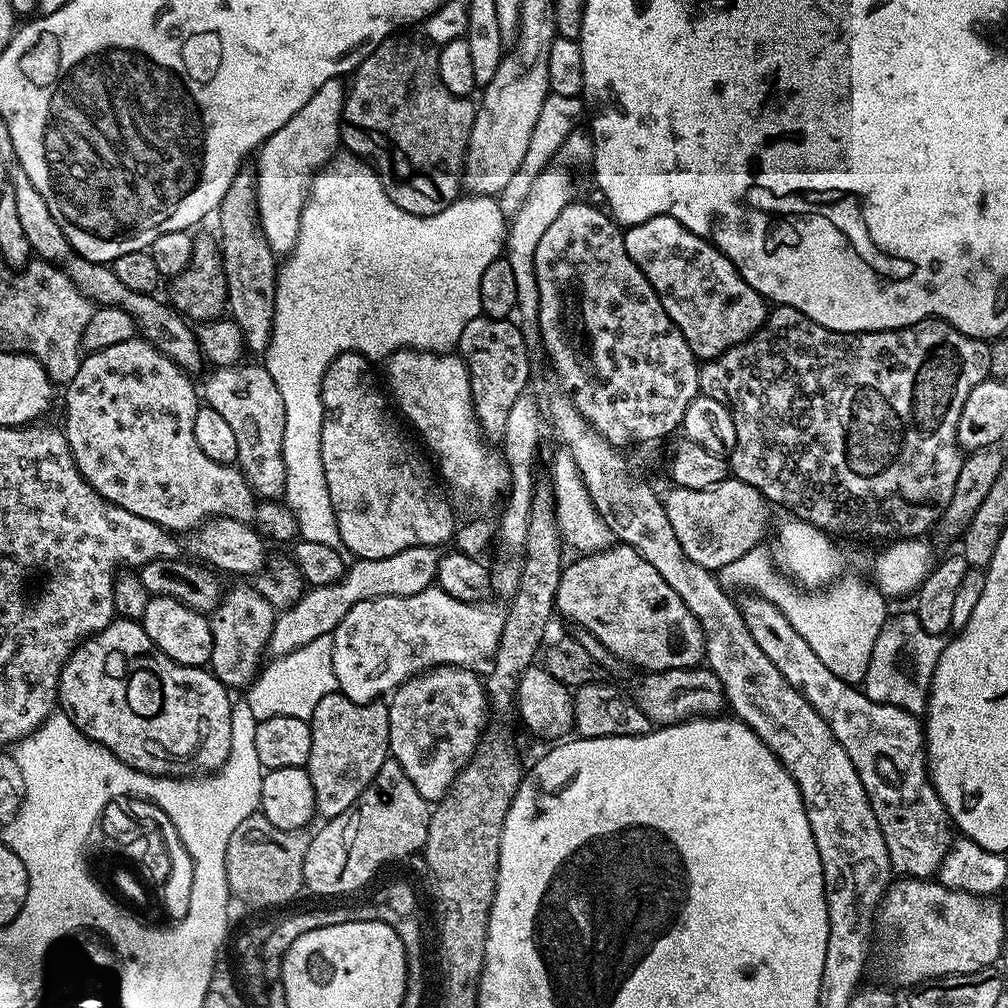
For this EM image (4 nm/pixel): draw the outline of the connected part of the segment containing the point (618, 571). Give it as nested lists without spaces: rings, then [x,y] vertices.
[[[613,543],[610,548],[603,548],[600,552],[590,552],[580,554],[575,557],[577,560],[572,565],[565,567],[560,573],[560,581],[558,582],[558,594],[556,595],[555,611],[560,612],[568,619],[568,622],[582,626],[586,630],[590,630],[590,634],[594,634],[594,638],[598,638],[598,642],[602,642],[602,646],[606,646],[606,650],[614,650],[614,654],[625,665],[634,664],[644,672],[665,672],[666,670],[674,670],[675,668],[695,668],[705,659],[703,631],[699,626],[698,619],[686,608],[686,603],[662,580],[662,575],[645,558],[639,554],[638,550],[632,549],[629,545],[623,543]]]

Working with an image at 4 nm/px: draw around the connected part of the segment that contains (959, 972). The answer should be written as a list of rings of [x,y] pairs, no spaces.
[[[900,878],[888,885],[878,909],[879,927],[884,927],[886,935],[896,947],[896,961],[892,968],[900,984],[918,985],[940,976],[965,976],[971,972],[991,969],[992,963],[1004,948],[1004,916],[996,902],[985,902],[969,892],[950,890],[935,879],[913,880]]]

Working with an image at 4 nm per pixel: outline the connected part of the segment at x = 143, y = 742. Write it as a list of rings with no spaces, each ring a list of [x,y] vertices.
[[[123,618],[113,619],[102,631],[95,636],[89,636],[83,644],[77,646],[72,652],[70,659],[64,663],[60,671],[60,691],[58,693],[58,704],[63,711],[67,712],[69,718],[78,726],[86,738],[98,742],[106,750],[110,750],[122,762],[126,762],[131,768],[137,768],[143,772],[149,772],[152,776],[174,776],[177,778],[192,778],[197,774],[207,773],[209,770],[218,770],[226,762],[230,754],[230,742],[232,741],[232,705],[234,703],[229,689],[219,680],[207,667],[191,668],[185,664],[174,662],[146,634],[143,623]]]

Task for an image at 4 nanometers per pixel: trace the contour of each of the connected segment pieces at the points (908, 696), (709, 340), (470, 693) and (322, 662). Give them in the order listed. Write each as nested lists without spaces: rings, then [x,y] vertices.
[[[913,611],[889,615],[874,642],[862,690],[871,701],[898,706],[912,715],[921,715],[927,709],[929,687],[938,658],[946,644],[947,639],[944,636],[924,630]]]
[[[669,216],[638,222],[624,232],[624,245],[626,254],[634,258],[634,266],[654,286],[654,294],[658,294],[674,326],[682,330],[682,338],[697,361],[712,360],[735,344],[743,344],[767,320],[769,305],[738,274],[734,262],[708,240],[686,230],[682,222]]]
[[[468,666],[429,668],[401,684],[387,701],[391,759],[402,766],[406,778],[414,782],[414,790],[418,790],[426,801],[443,800],[460,771],[478,751],[489,727],[490,703],[486,684],[472,672],[475,671]]]
[[[319,635],[298,650],[271,659],[247,689],[244,699],[257,723],[274,717],[309,721],[322,698],[334,691],[337,691],[337,678],[334,676],[332,636]]]

